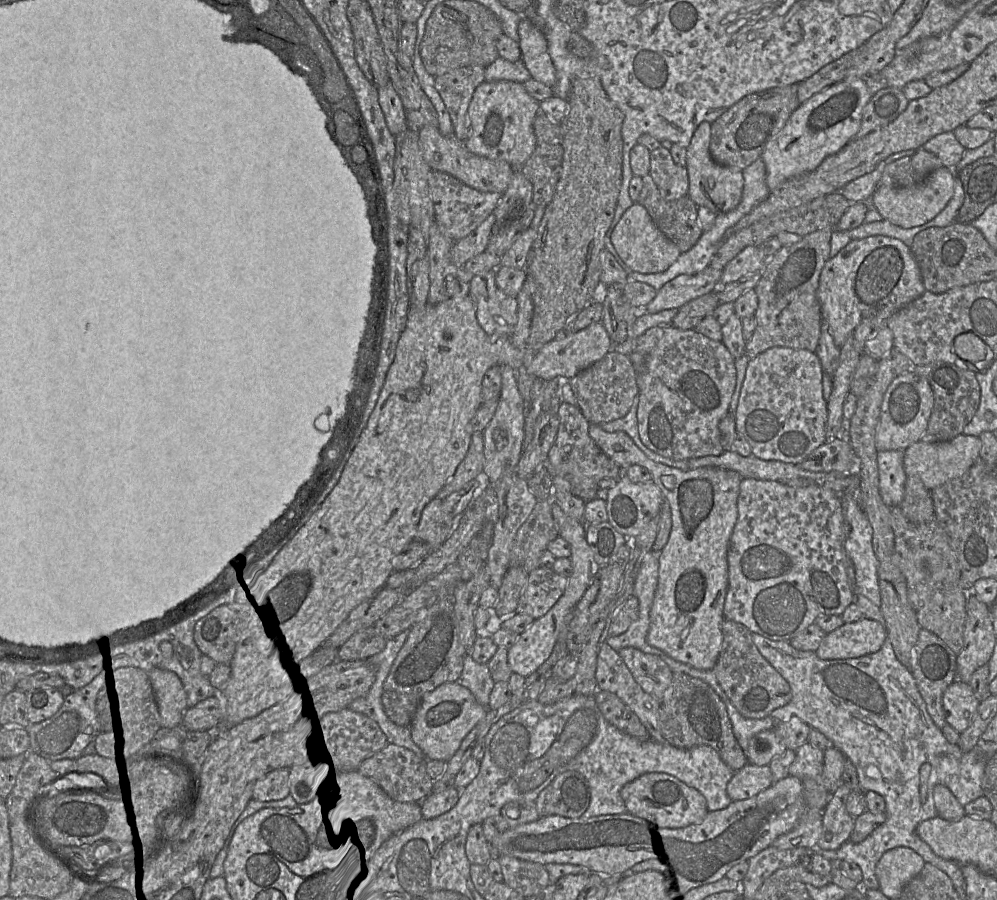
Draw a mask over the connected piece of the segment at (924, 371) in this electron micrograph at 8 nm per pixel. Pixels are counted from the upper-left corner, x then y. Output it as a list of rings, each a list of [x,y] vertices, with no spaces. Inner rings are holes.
[[[952,363],[913,366],[913,371],[928,380],[934,394],[932,413],[920,441],[927,443],[947,442],[962,434],[980,405],[981,390],[976,374],[970,370],[963,370]]]

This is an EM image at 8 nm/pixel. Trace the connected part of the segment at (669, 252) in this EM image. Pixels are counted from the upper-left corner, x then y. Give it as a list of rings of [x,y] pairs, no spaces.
[[[633,203],[614,227],[610,239],[621,259],[632,270],[642,274],[654,274],[667,270],[681,254],[679,248],[655,225],[647,209]]]

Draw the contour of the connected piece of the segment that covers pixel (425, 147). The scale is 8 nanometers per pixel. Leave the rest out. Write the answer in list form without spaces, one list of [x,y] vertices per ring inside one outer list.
[[[424,126],[421,128],[419,142],[424,160],[432,170],[447,173],[478,191],[503,194],[512,179],[513,166],[509,163],[470,152],[465,146],[465,142],[458,140],[454,135],[442,135],[438,127]]]

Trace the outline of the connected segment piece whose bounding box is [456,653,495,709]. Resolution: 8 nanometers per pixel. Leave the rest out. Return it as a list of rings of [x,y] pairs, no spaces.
[[[467,653],[464,657],[461,676],[456,683],[469,689],[476,701],[488,709],[490,694],[495,682],[487,664],[476,662],[471,653]]]

